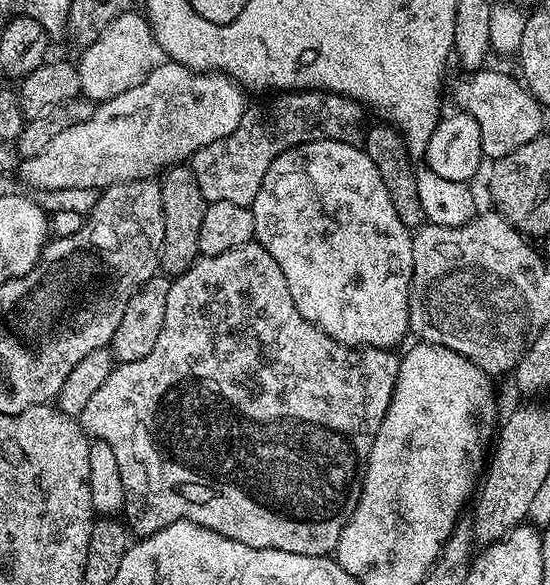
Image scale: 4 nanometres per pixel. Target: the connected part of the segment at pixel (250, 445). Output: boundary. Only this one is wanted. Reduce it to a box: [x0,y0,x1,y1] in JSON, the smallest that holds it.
[77,240,400,558]

